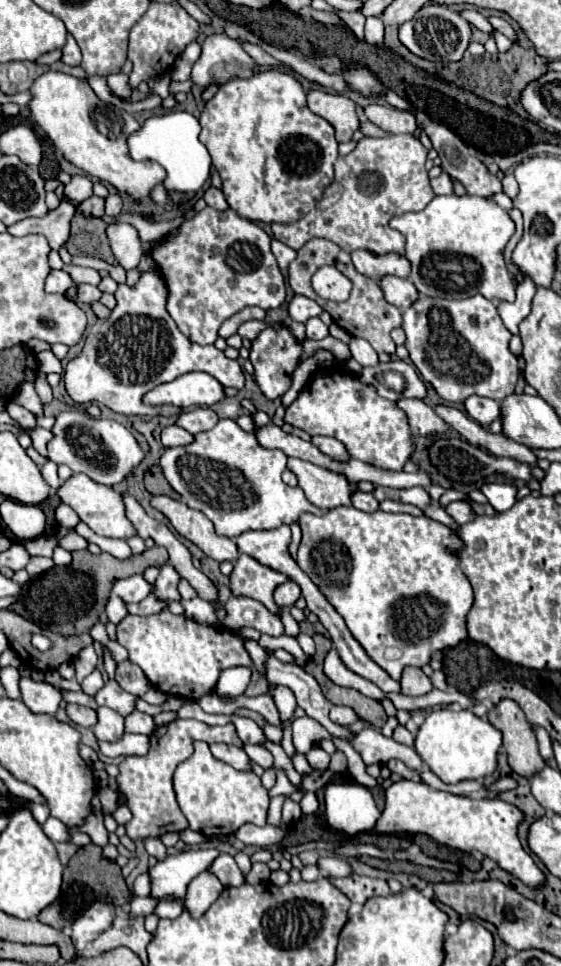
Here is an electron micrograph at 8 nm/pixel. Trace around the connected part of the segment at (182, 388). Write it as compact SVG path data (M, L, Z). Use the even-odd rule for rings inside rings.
M189 372L169 384L153 388L145 396L145 404L175 404L181 408L213 406L225 398L225 388L205 372Z

